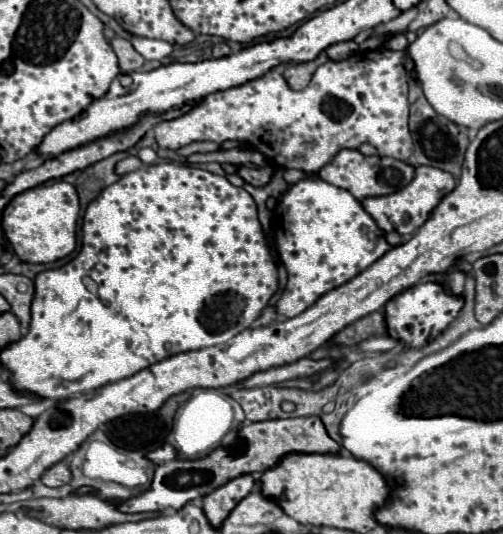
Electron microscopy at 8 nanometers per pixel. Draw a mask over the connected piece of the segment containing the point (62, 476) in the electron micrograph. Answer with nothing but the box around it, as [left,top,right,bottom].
[41,461,71,487]

